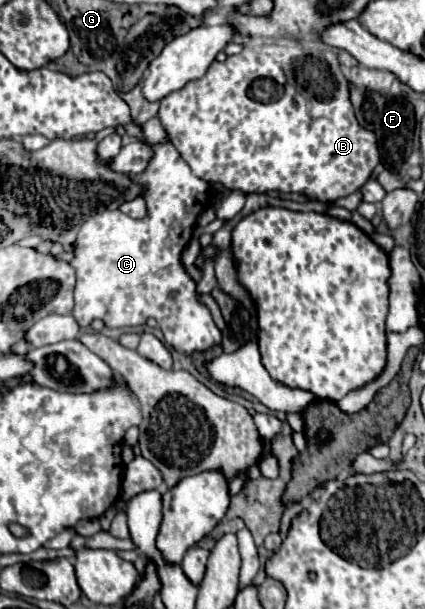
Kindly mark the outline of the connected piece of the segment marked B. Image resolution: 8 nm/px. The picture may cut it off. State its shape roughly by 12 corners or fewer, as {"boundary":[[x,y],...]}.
{"boundary":[[246,47],[160,101],[196,177],[336,201],[380,163],[338,57]]}

